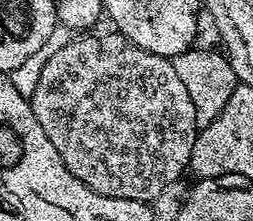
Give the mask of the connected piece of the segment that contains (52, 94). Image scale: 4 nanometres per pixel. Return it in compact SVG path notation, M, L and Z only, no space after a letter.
M108 30L105 36L88 35L92 34L77 35L80 36L77 40L76 37L69 39L68 44L62 46L62 50L50 54L48 61L41 66L38 82L30 97L34 118L38 118L38 126L42 126L42 130L46 130L46 138L50 138L50 142L54 144L54 150L58 150L62 162L66 164L66 170L70 170L70 174L74 174L74 178L78 178L78 182L82 182L87 188L106 198L126 198L127 200L151 202L158 198L158 194L162 194L162 190L166 190L166 186L177 183L183 172L189 171L190 154L194 150L198 131L194 102L190 102L190 94L186 94L186 86L182 83L182 78L178 78L178 70L174 70L169 57L150 54L146 50L134 46L134 42L130 42L115 30Z

